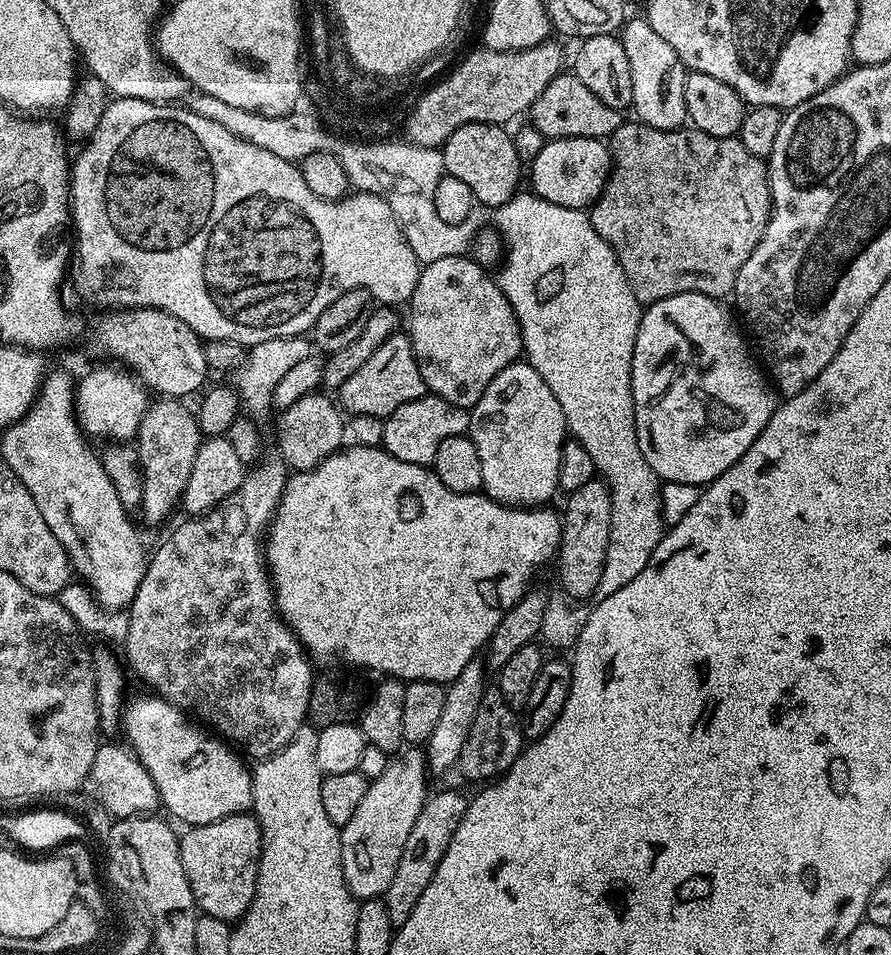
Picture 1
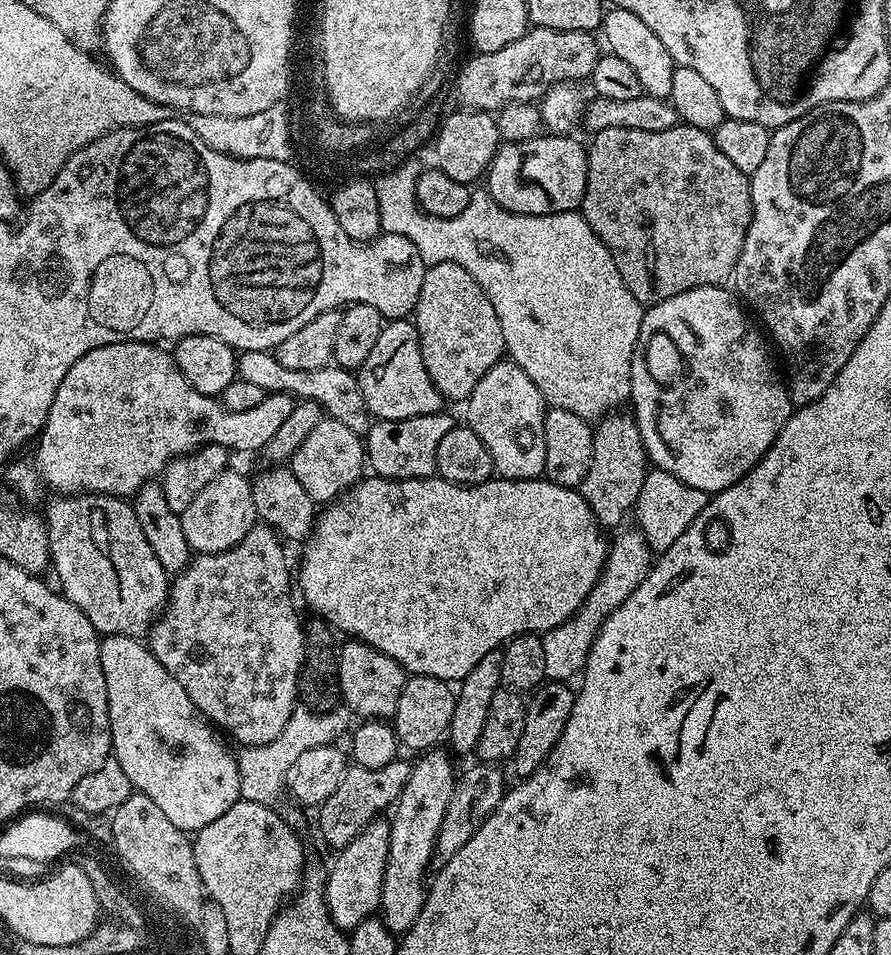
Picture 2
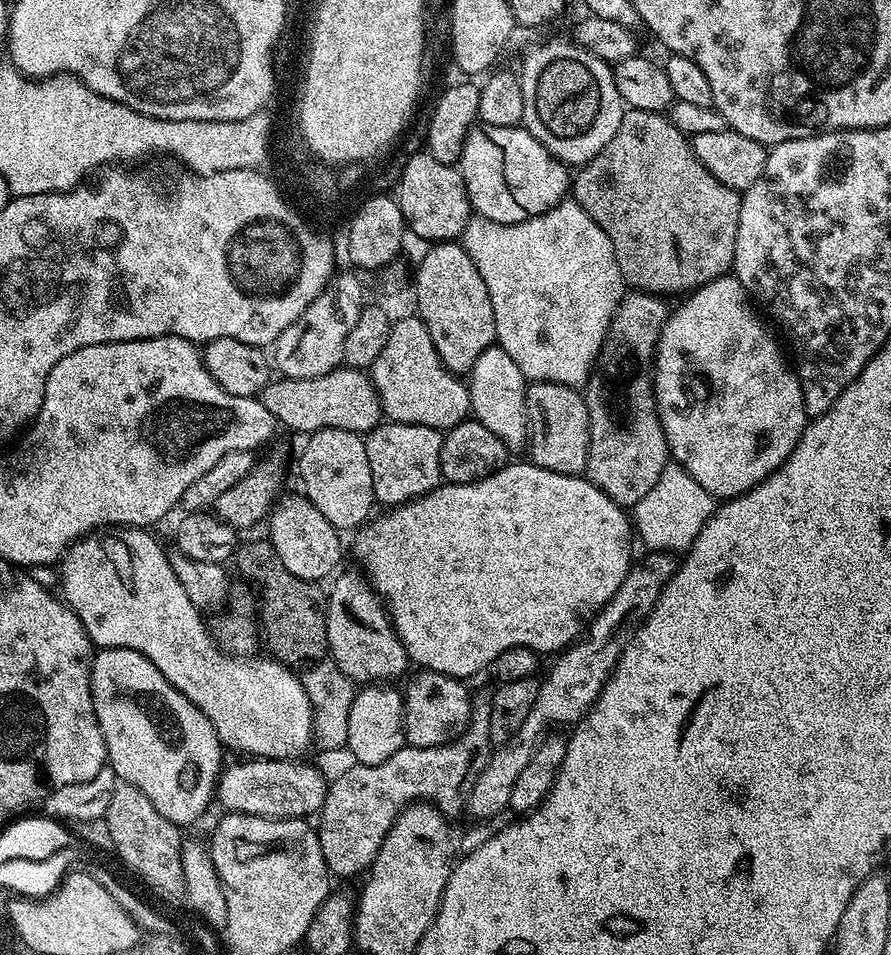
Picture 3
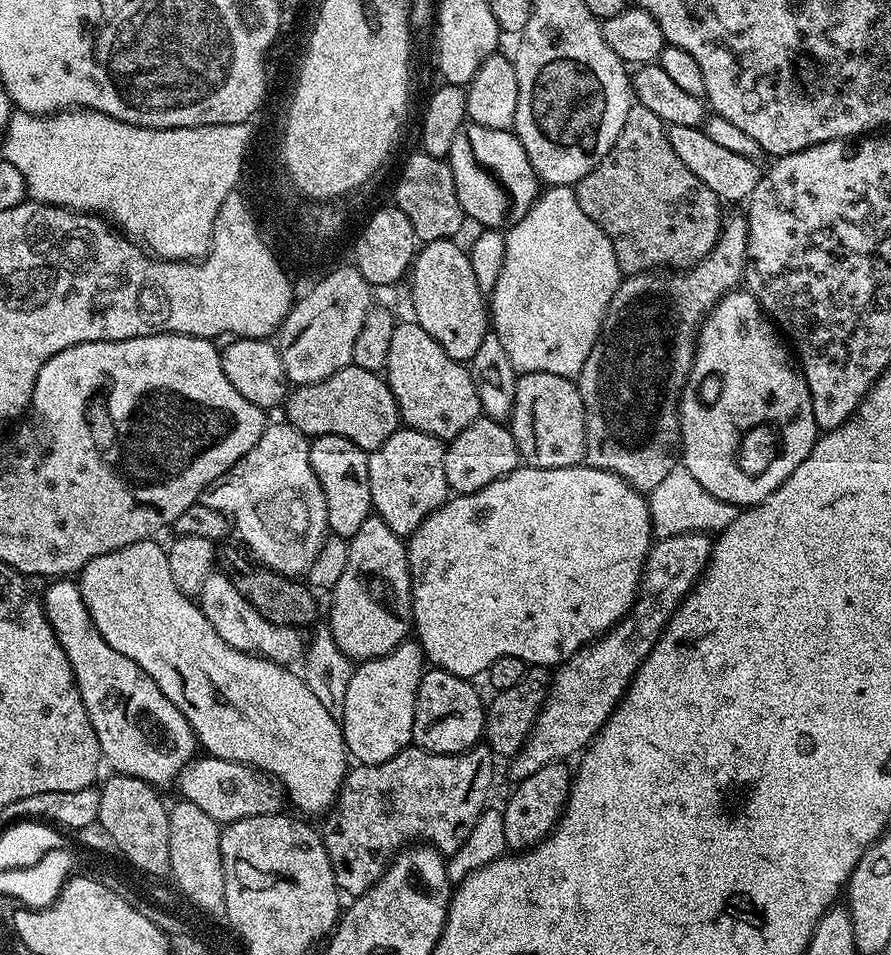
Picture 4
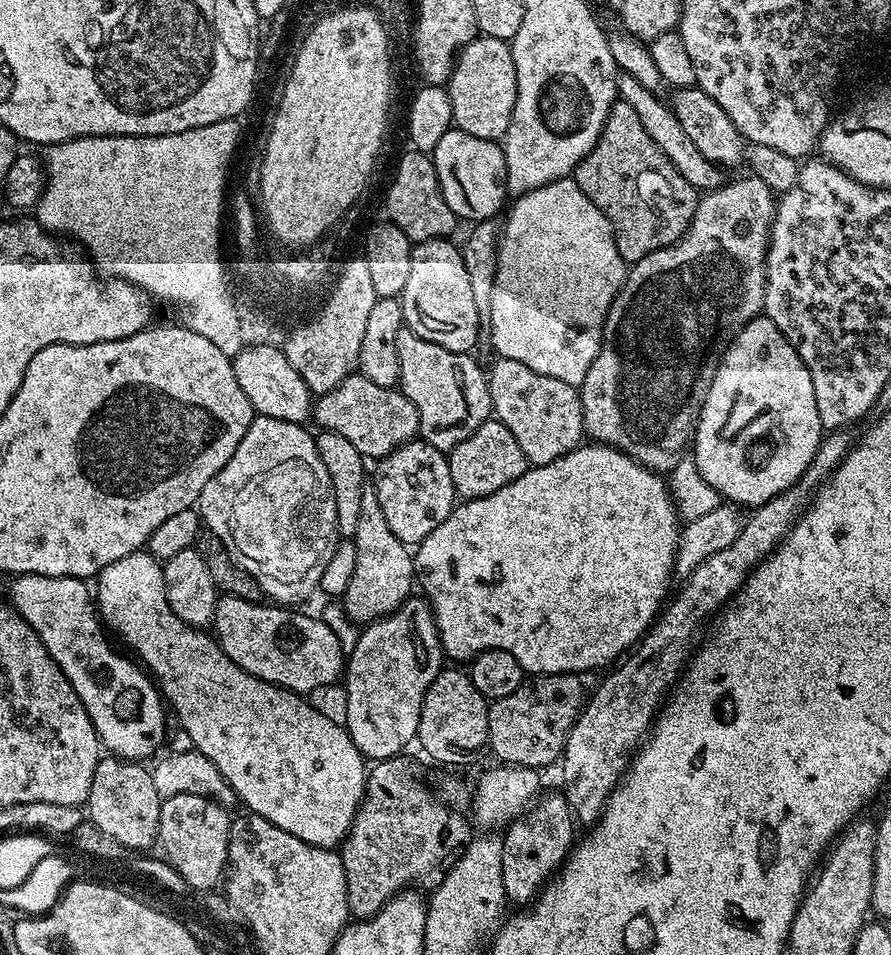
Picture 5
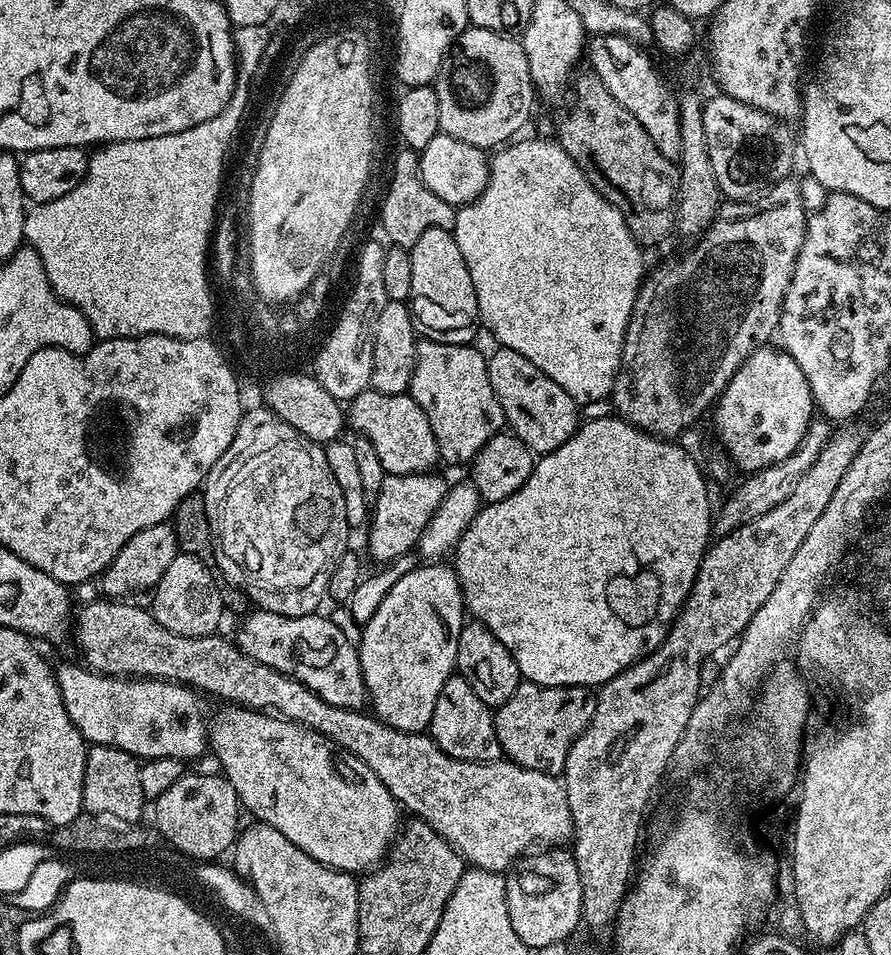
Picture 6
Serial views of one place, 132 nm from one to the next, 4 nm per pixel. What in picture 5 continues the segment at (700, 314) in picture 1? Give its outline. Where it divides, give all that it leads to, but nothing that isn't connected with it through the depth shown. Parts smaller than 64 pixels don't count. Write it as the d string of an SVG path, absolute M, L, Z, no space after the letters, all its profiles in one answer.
M763 314L755 316L749 324L741 327L740 331L733 336L732 343L728 345L728 349L722 353L720 364L716 368L716 373L710 382L710 388L704 399L704 405L696 423L696 434L694 437L694 449L696 448L694 459L701 477L710 487L720 493L725 501L731 502L733 505L762 505L770 498L785 492L787 488L791 488L793 484L800 483L802 474L816 456L816 452L820 448L820 442L825 435L826 430L818 418L818 402L814 402L814 382L810 378L810 370L806 370L806 366L802 362L802 358L798 358L794 346L790 346L790 342L782 334L782 330L778 330L778 326L774 326L774 322L770 317Z

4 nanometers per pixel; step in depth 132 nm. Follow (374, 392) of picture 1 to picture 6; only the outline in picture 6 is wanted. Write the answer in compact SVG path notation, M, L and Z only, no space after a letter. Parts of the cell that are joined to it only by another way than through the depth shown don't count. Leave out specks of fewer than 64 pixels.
M423 338L416 341L416 361L414 374L408 392L422 406L422 414L430 418L430 430L434 430L436 441L440 447L440 460L448 464L467 465L505 427L504 411L494 394L494 386L490 386L488 377L488 361L485 353L479 352L476 346L466 344L447 344Z

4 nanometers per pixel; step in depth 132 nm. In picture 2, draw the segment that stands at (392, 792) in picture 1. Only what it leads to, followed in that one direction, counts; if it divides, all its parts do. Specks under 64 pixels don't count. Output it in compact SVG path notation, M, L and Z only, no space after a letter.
M377 818L364 827L354 842L335 853L336 861L333 862L332 869L327 869L326 872L324 897L328 902L330 918L339 928L357 928L367 916L377 915L382 898L382 878L386 874L390 854L391 830L391 823L387 819Z

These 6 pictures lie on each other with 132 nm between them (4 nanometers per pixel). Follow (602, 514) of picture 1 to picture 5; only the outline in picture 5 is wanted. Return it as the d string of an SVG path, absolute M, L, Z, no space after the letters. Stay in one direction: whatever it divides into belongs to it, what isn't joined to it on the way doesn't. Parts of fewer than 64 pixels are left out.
M748 174L748 177L746 177L745 180L736 180L733 184L732 181L726 182L723 187L715 188L712 192L704 192L703 195L699 197L696 206L696 214L692 219L692 227L689 231L684 233L684 236L678 241L678 243L666 246L662 250L654 250L650 254L646 254L646 258L642 258L637 264L633 264L627 269L624 284L620 287L620 292L614 298L614 302L606 314L606 322L604 323L604 341L600 344L600 349L594 358L594 362L590 362L590 370L586 370L586 378L578 386L580 401L582 402L582 410L584 411L584 431L593 441L595 441L595 443L607 444L610 448L616 448L620 452L626 453L631 460L636 460L640 465L642 465L642 467L648 468L651 472L657 474L668 474L672 469L678 466L680 458L684 456L686 452L684 447L686 447L687 444L689 447L689 445L693 443L696 434L696 423L698 422L700 411L704 405L704 399L710 388L710 382L714 378L716 368L720 364L722 353L728 349L728 345L732 343L733 336L740 331L743 325L749 324L755 316L761 315L764 306L764 259L768 253L768 231L772 229L772 215L776 212L776 202L777 197L774 195L772 187L770 187L766 182L762 182L755 174Z

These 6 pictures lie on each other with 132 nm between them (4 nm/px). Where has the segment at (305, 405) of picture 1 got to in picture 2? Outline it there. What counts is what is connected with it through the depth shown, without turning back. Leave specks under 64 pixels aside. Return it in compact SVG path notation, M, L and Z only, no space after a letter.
M325 418L310 430L310 435L298 446L292 455L290 467L294 478L302 482L302 490L310 494L313 502L327 506L334 500L341 499L366 472L366 444L354 430L342 426L342 422Z

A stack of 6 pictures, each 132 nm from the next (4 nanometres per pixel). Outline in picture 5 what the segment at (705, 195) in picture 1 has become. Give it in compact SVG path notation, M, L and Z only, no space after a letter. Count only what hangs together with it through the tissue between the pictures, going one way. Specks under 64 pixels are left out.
M617 99L604 123L602 134L587 156L576 166L576 185L602 210L610 222L625 265L637 264L646 254L676 244L692 227L698 189L658 150L658 142L646 134L630 102Z

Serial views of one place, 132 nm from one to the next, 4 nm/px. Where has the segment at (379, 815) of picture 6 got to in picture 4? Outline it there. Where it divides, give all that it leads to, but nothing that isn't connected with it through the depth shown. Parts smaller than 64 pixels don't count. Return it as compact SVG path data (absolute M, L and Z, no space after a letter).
M149 538L134 542L130 546L122 546L110 554L102 554L98 558L86 562L86 566L80 569L78 583L82 602L86 602L86 610L90 610L90 618L94 618L94 626L98 626L98 634L107 644L114 646L114 650L118 650L118 654L126 654L126 658L133 660L146 674L150 674L150 678L154 678L158 690L162 690L162 694L166 694L166 698L170 698L170 702L174 702L174 706L178 706L178 710L182 710L186 722L190 722L190 726L194 730L197 745L207 755L246 764L255 768L257 772L271 776L286 793L287 803L289 800L300 812L327 813L335 802L340 788L344 785L345 775L350 768L350 757L344 747L344 730L341 721L332 716L330 710L326 710L326 706L322 706L322 702L318 702L318 698L314 698L314 690L310 690L303 675L296 673L295 676L291 667L276 664L273 660L266 660L262 656L253 656L251 652L234 650L234 646L230 646L230 642L222 642L222 638L218 638L218 633L214 631L214 626L210 626L210 622L206 622L206 614L202 614L199 603L186 594L182 594L182 590L178 590L174 578L170 575L168 553L163 547L159 548L155 544L156 542L155 539Z

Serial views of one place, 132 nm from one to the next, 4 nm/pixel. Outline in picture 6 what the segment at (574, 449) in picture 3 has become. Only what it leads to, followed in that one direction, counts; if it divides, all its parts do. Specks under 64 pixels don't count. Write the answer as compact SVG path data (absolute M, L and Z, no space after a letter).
M500 346L497 352L488 352L488 377L490 386L494 386L494 394L504 411L505 425L512 435L517 436L534 454L543 454L558 450L562 442L566 442L576 433L582 416L579 416L578 406L554 378L542 374L530 358L522 358L514 350Z

